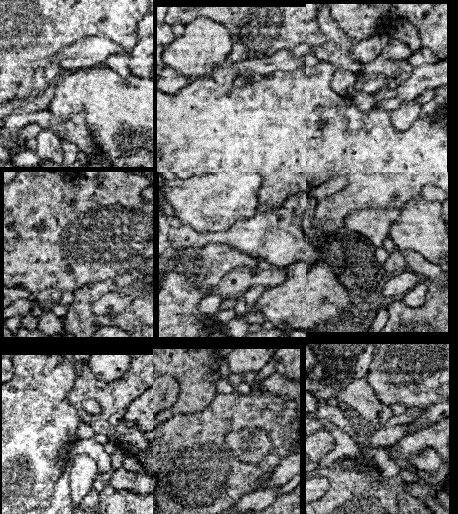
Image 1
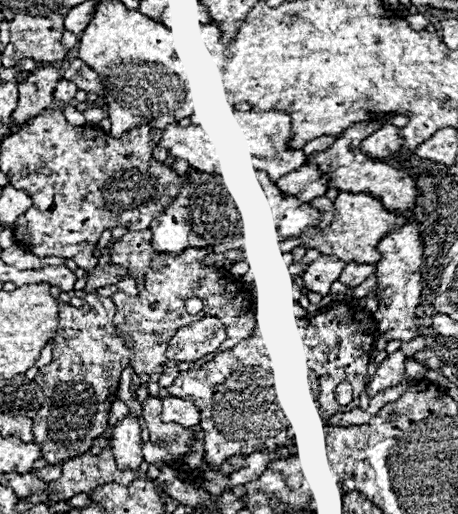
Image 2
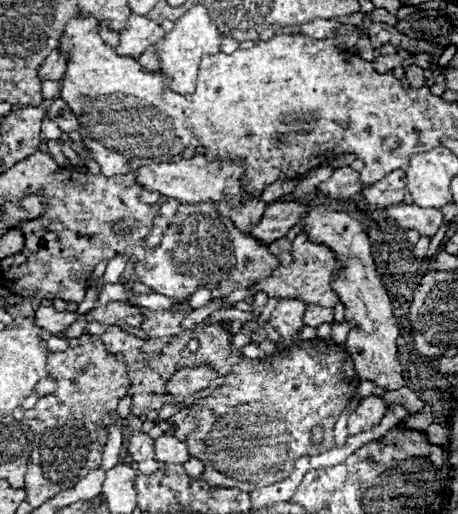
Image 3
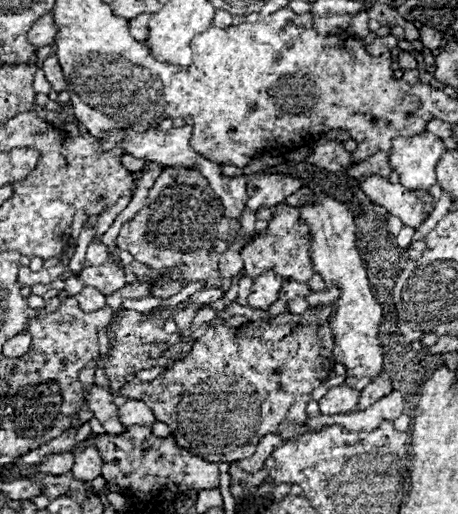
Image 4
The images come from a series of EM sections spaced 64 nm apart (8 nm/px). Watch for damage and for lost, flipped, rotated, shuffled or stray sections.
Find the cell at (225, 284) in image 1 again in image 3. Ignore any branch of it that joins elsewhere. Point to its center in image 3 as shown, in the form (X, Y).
(202, 250)

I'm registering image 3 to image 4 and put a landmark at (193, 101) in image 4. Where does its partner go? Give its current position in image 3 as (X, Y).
(201, 131)

